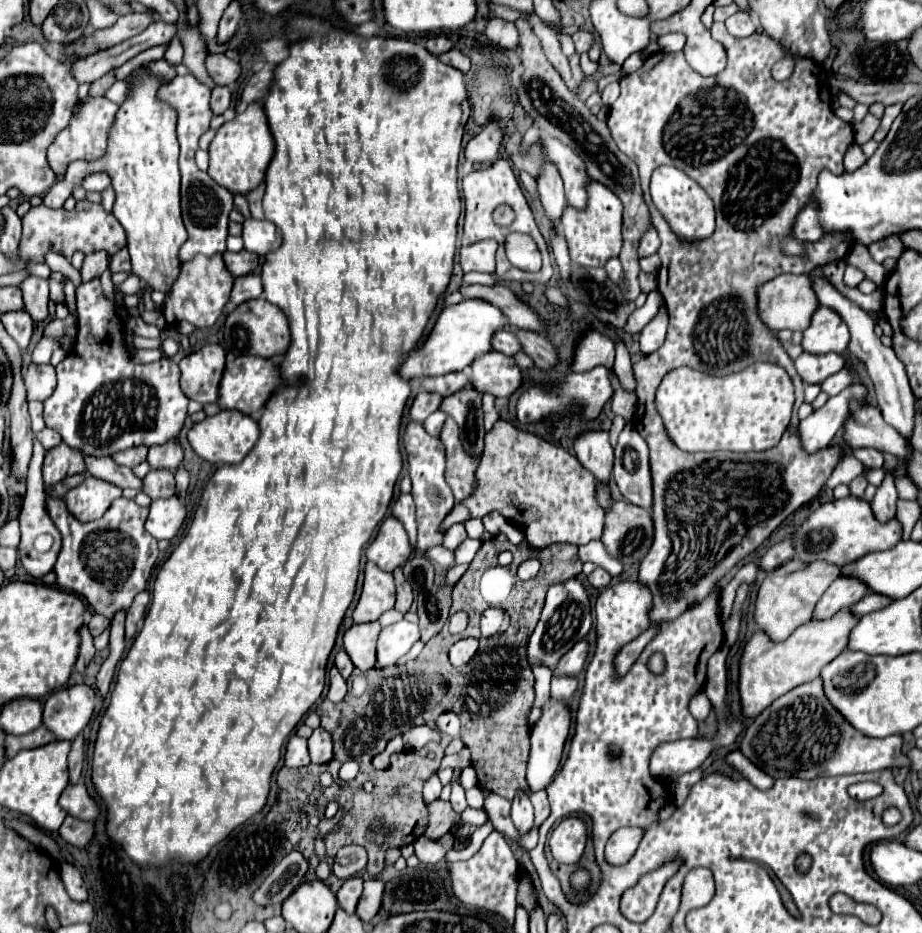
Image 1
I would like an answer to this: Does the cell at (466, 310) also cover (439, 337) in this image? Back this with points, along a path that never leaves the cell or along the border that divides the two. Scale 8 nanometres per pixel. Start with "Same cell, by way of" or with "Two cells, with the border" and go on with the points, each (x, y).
Same cell, by way of (455, 326)

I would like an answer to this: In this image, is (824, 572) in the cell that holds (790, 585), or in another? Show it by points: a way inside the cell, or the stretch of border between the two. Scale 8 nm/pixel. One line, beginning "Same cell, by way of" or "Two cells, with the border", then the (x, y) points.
Same cell, by way of (811, 574)

